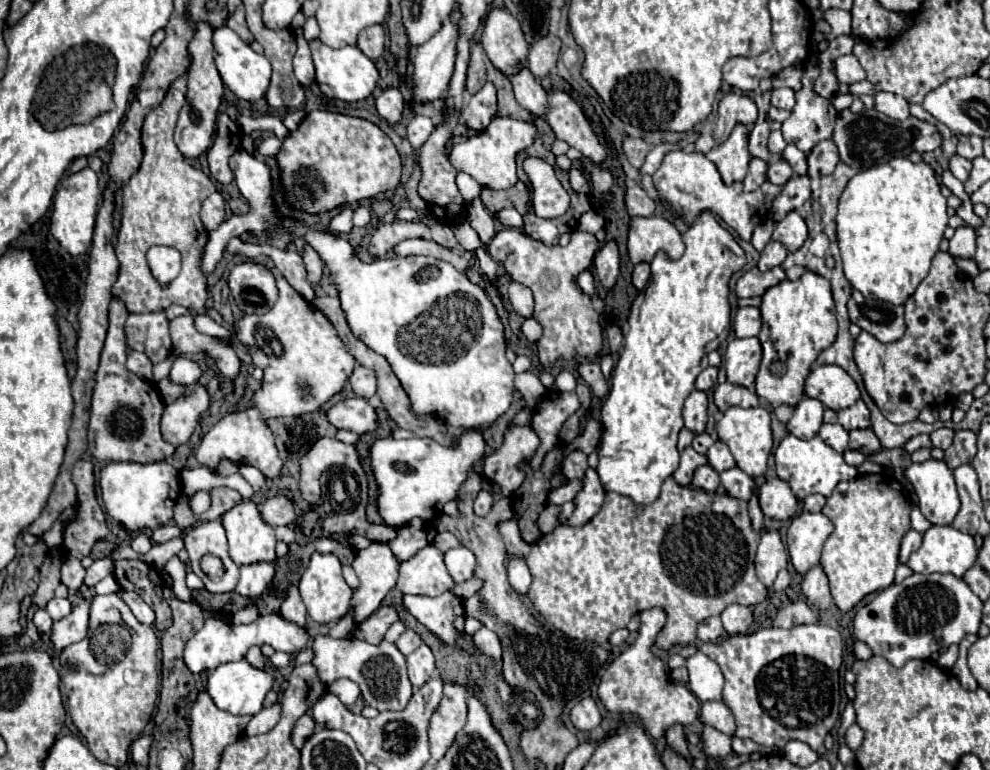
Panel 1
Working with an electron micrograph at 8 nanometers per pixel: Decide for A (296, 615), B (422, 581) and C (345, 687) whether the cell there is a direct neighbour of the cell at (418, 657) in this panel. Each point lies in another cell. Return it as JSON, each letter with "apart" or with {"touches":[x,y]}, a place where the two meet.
{"A":"apart","B":"apart","C":"apart"}

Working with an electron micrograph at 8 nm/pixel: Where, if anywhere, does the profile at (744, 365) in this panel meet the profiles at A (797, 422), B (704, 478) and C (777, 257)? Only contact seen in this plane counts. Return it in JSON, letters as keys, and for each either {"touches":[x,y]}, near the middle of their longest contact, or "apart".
{"A":"apart","B":"apart","C":"apart"}

